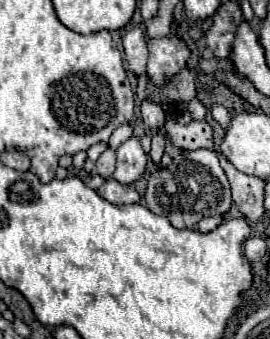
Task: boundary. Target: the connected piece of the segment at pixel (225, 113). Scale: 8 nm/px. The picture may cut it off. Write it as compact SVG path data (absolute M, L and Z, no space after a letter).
M217 103L213 104L213 106L211 107L211 115L223 130L227 130L229 128L232 117L228 109L223 105Z

